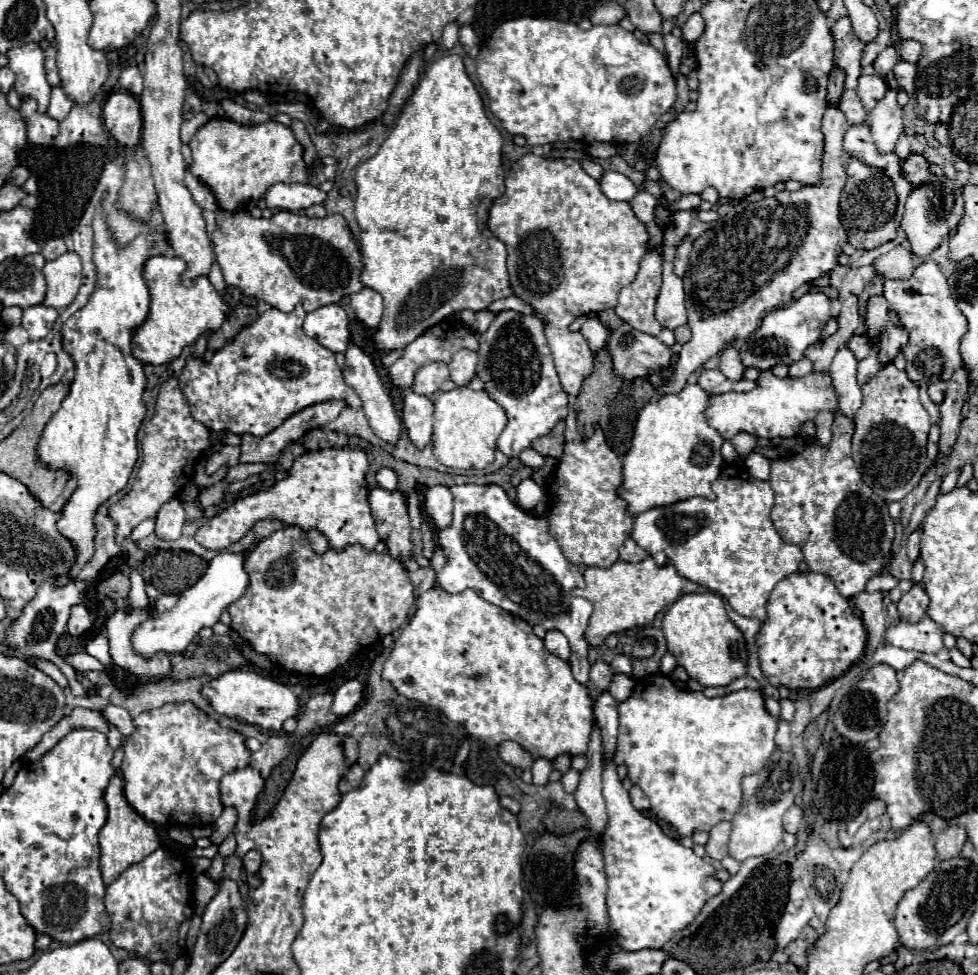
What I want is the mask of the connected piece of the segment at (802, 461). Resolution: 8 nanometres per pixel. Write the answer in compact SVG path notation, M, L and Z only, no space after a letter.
M838 415L832 423L832 443L828 449L820 445L808 445L802 453L794 457L784 457L772 461L770 487L774 491L774 509L772 523L782 537L784 543L798 545L804 553L804 561L808 563L808 571L828 575L842 597L856 597L866 589L866 583L878 575L890 559L892 541L894 541L894 521L888 515L888 507L884 499L870 499L872 491L862 483L860 473L852 461L850 439L854 435L854 423Z

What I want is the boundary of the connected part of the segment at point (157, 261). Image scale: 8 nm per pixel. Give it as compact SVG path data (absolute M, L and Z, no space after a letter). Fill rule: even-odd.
M152 257L144 265L152 307L144 327L140 327L132 339L132 353L142 363L166 365L174 361L184 347L194 345L202 335L216 333L232 313L232 305L216 291L208 277L196 277L192 285L186 287L182 283L184 271L186 263L180 257Z

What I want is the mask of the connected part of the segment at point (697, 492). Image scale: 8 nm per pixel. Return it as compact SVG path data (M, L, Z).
M686 385L680 393L660 395L656 401L650 401L638 415L638 423L634 429L632 445L624 457L624 483L620 485L620 495L628 501L628 511L632 515L640 515L648 509L672 505L690 497L706 497L714 499L714 493L710 489L712 481L720 475L722 457L720 447L724 439L716 429L712 429L706 421L706 409L708 409L710 395L698 385Z

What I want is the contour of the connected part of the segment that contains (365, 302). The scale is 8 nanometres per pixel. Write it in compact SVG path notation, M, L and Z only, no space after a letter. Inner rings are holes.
M364 287L364 291L360 291L356 295L350 295L350 307L366 327L376 329L380 325L382 295L378 295L376 291Z

